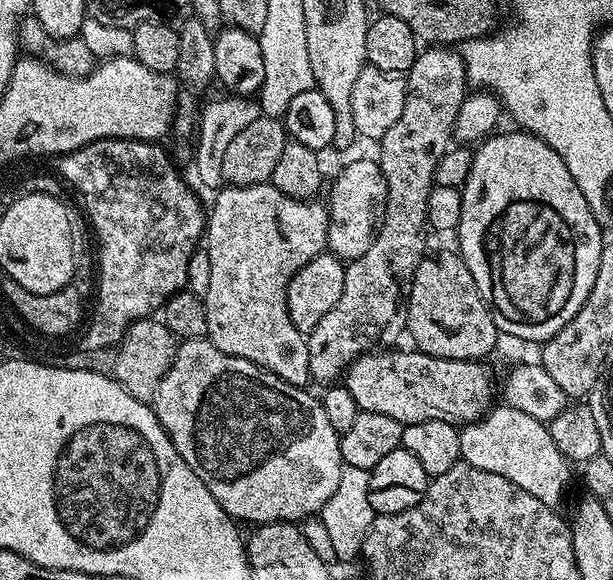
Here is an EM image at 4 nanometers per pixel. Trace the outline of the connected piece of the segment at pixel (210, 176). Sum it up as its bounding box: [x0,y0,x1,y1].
[185,97,261,205]

